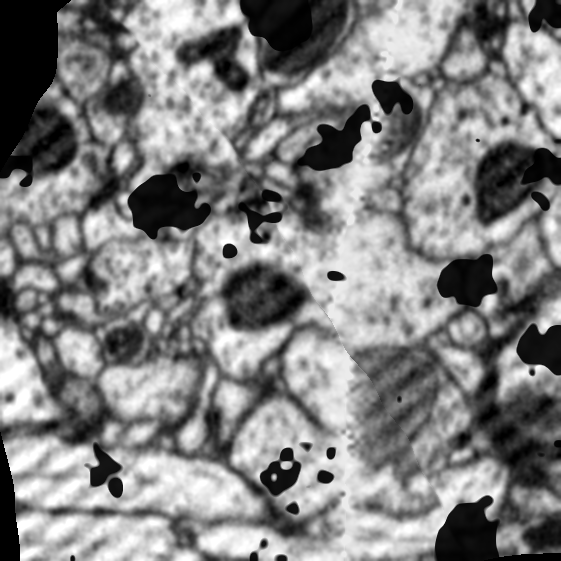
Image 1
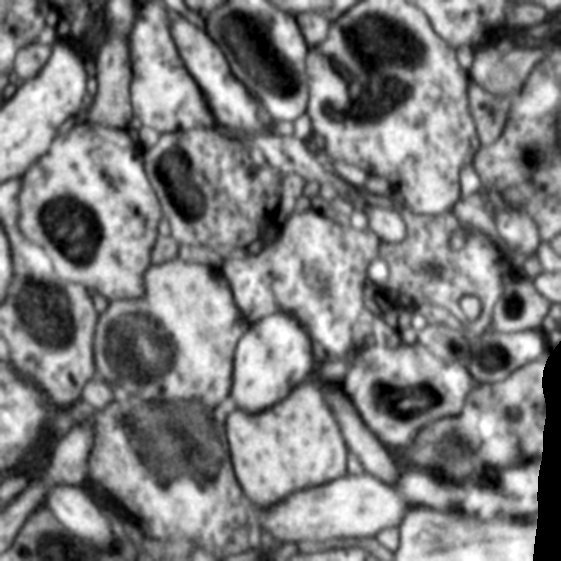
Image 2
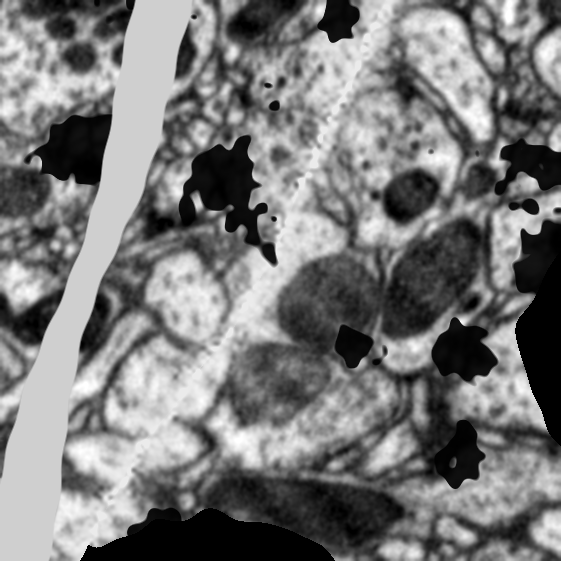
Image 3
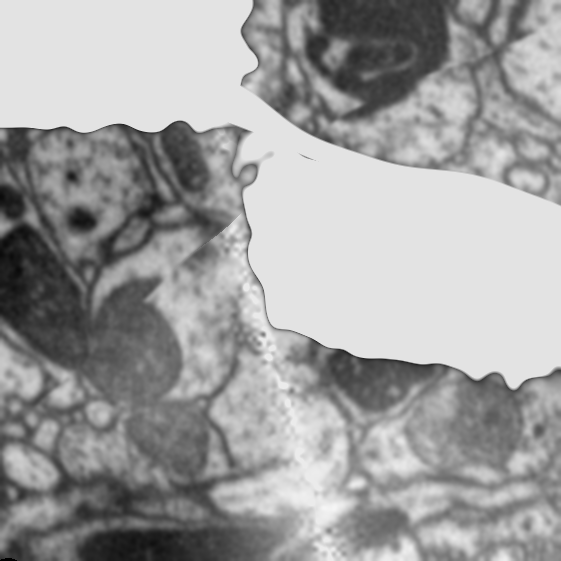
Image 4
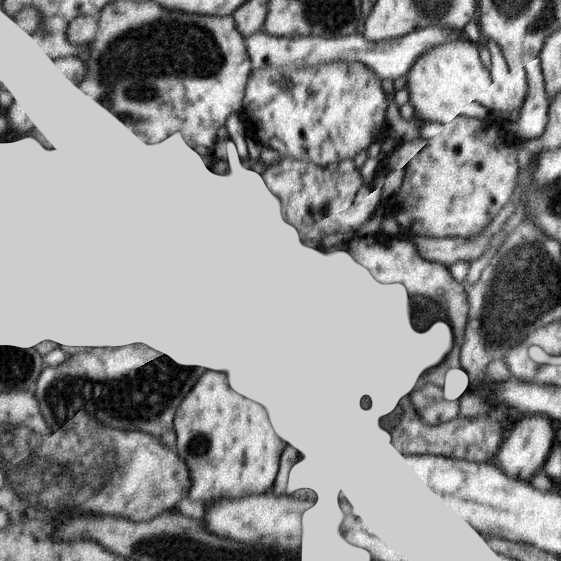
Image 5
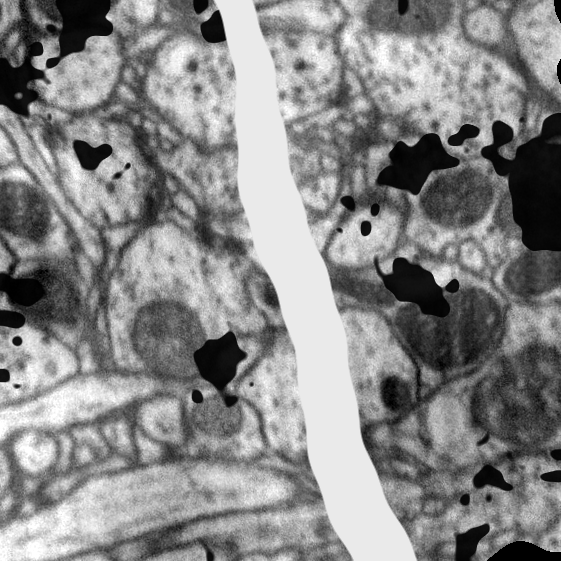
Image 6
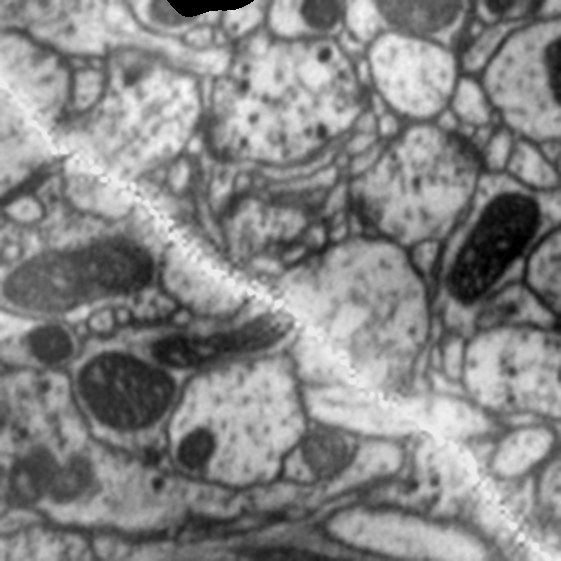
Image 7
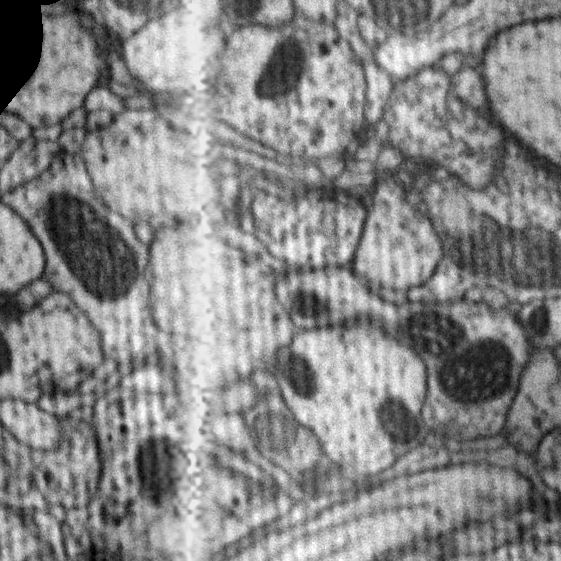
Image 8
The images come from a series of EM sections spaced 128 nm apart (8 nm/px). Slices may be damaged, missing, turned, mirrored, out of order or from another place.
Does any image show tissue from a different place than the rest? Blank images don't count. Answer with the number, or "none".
none

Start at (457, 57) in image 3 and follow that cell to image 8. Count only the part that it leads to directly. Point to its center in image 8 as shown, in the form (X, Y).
(168, 52)

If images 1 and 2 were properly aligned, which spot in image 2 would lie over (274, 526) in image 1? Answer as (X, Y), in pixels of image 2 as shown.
(301, 530)

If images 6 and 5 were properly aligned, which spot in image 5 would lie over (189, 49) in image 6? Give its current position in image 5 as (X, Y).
(340, 66)

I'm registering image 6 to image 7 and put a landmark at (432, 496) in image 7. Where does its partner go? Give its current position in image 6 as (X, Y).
(123, 466)

